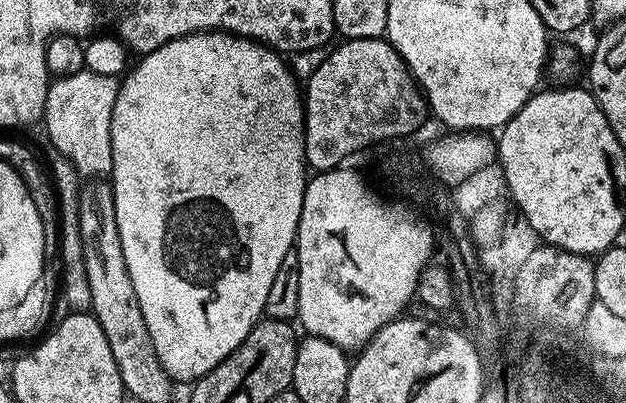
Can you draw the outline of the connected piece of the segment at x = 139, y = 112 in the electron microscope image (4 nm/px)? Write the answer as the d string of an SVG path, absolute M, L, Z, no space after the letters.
M228 31L188 33L186 37L177 37L174 41L163 43L163 47L144 54L138 60L141 62L134 69L132 66L120 82L111 119L111 184L115 199L115 223L123 243L123 259L135 283L135 295L139 299L147 331L151 331L155 355L174 382L192 383L206 377L216 365L223 363L223 359L236 351L243 339L247 339L258 321L262 320L283 257L294 248L307 184L307 124L302 90L297 90L297 81L284 60L286 58L278 50L248 35Z

